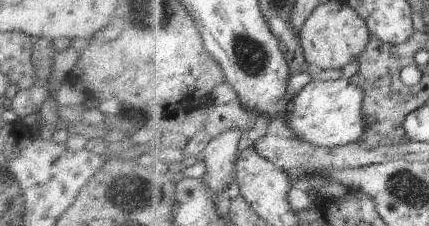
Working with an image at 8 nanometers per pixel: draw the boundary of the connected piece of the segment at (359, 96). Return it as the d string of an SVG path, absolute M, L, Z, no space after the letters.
M352 78L312 80L293 100L288 126L296 137L316 147L336 150L338 147L359 143L365 136L368 113L365 111L366 91Z

